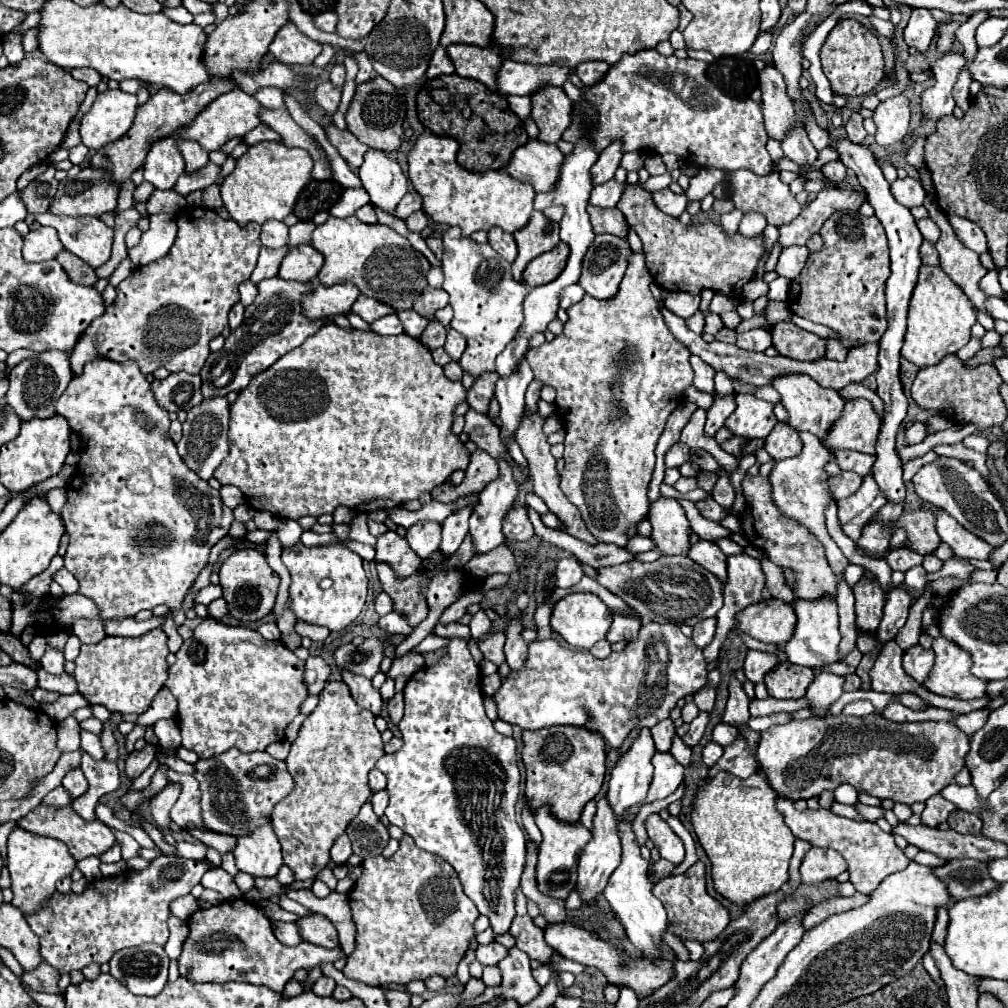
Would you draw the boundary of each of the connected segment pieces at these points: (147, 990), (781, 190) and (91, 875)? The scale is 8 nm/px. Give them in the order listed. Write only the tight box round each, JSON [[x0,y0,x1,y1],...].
[[109,945,169,995],[725,169,801,227],[76,856,103,882]]

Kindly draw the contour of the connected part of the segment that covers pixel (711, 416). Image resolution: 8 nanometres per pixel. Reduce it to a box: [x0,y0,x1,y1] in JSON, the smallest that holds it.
[705,395,735,437]

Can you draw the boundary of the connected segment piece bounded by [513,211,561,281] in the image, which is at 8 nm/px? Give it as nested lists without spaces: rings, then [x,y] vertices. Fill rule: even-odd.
[[[533,211],[529,223],[513,233],[517,247],[519,247],[519,255],[513,263],[513,277],[517,281],[521,281],[521,273],[527,267],[527,263],[531,259],[535,259],[537,255],[555,249],[555,245],[559,245],[559,223],[549,221],[541,211]]]

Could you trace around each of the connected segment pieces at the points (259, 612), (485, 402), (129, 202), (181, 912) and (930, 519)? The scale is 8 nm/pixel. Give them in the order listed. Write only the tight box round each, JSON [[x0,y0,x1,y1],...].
[[219,547,279,621],[467,373,499,413],[115,181,135,213],[171,895,199,919],[897,511,939,555]]

